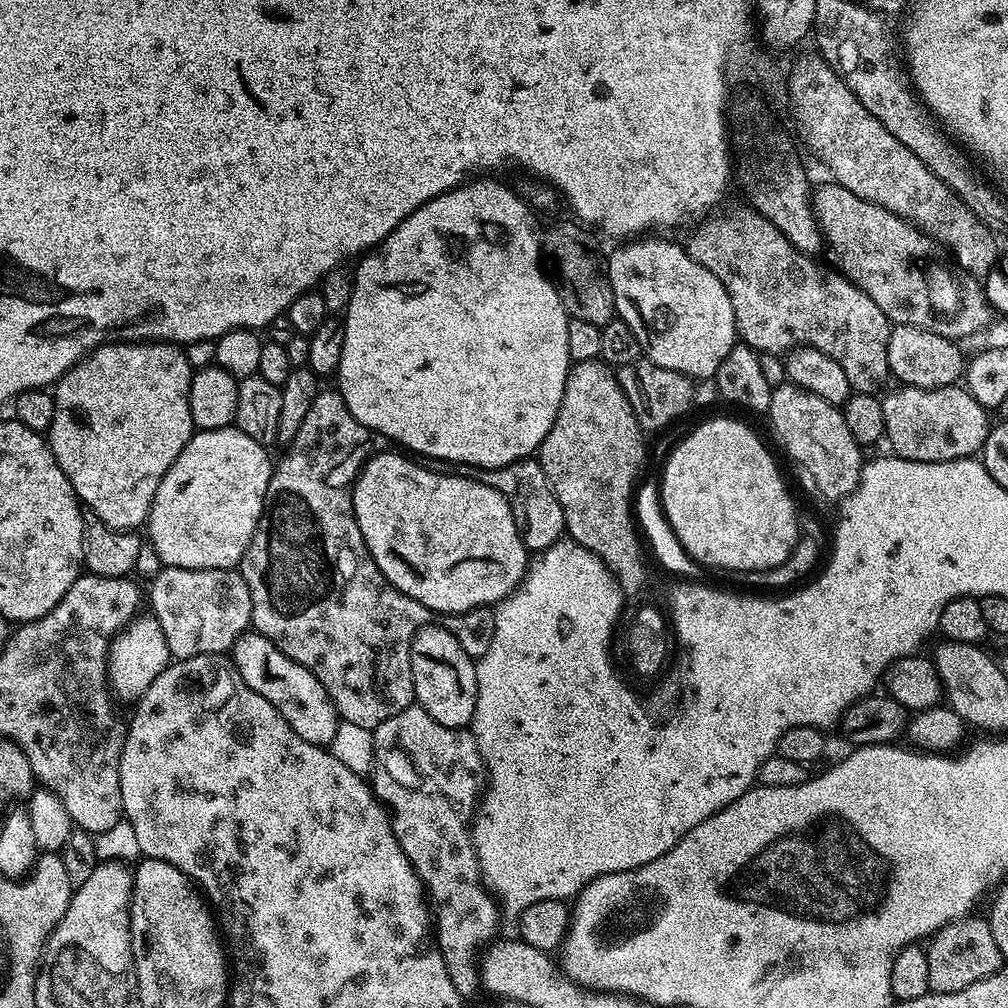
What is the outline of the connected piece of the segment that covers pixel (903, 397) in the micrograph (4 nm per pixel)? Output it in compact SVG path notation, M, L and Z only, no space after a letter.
M897 387L897 392L883 397L882 414L886 418L884 435L895 455L914 462L946 462L947 460L967 460L975 457L983 449L990 427L989 413L968 392L967 387L951 388L910 388Z

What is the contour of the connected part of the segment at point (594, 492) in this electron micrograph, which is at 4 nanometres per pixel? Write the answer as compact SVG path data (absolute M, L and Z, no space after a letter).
M600 359L572 364L563 387L555 422L538 449L538 459L554 490L554 498L564 511L564 527L571 539L590 550L616 576L621 593L636 592L648 580L648 568L644 565L645 549L642 536L634 519L634 493L638 488L636 475L644 464L644 436L633 408L620 386L613 369Z

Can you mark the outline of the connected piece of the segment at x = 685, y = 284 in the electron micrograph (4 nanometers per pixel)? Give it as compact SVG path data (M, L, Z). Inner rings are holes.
M644 238L621 243L621 248L606 256L616 316L634 330L641 353L650 362L689 378L715 377L722 358L738 342L734 306L726 286L706 266L694 262L683 243L640 239Z

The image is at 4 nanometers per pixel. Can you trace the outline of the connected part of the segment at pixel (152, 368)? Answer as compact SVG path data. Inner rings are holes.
M113 342L97 346L88 355L77 360L74 367L56 381L52 392L54 422L50 422L48 427L47 442L52 448L52 453L62 470L62 474L66 474L70 486L76 491L77 500L83 507L94 510L94 514L98 514L98 518L102 518L102 522L106 522L106 526L121 530L136 530L139 529L139 524L141 527L147 521L154 502L154 494L158 490L166 470L170 470L170 466L178 458L178 454L182 454L182 450L188 445L188 439L194 434L190 402L188 401L193 371L194 369L189 364L183 347L167 342Z

